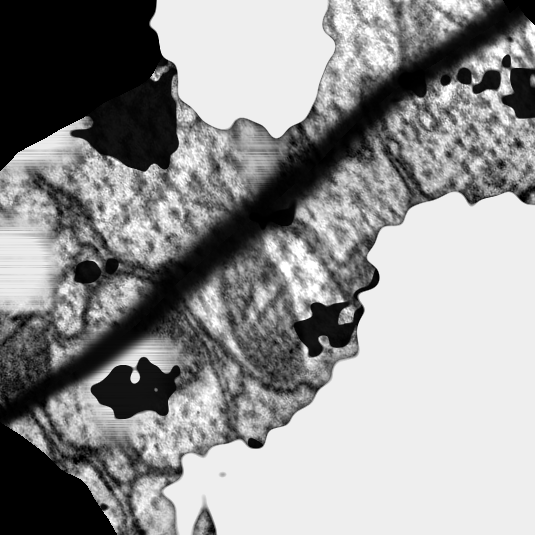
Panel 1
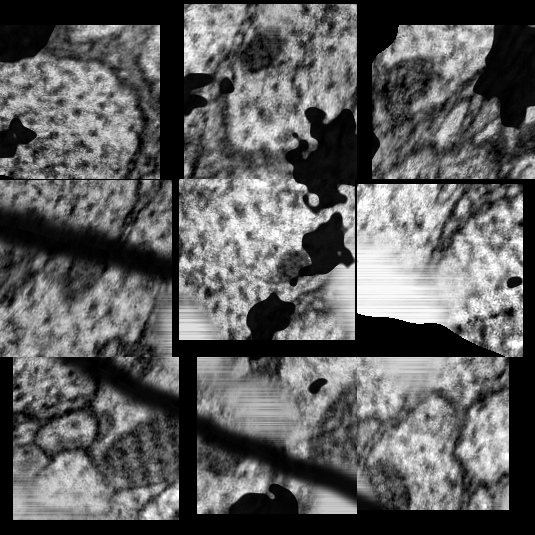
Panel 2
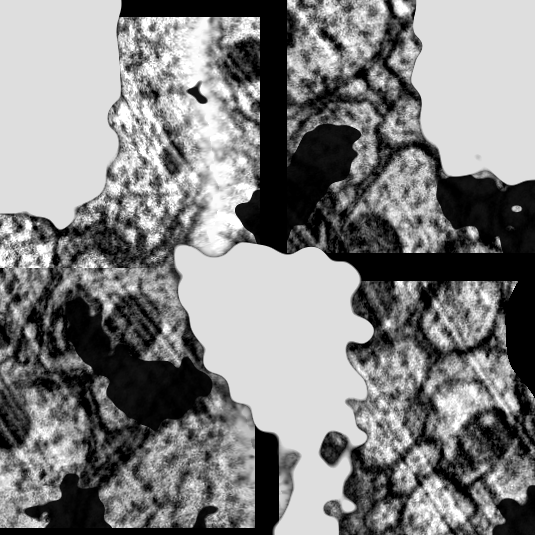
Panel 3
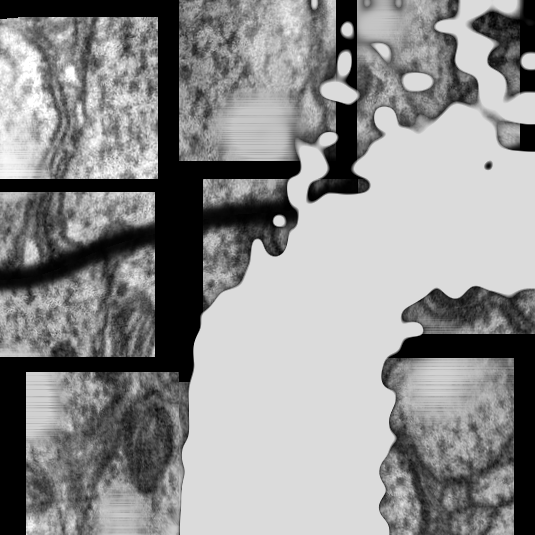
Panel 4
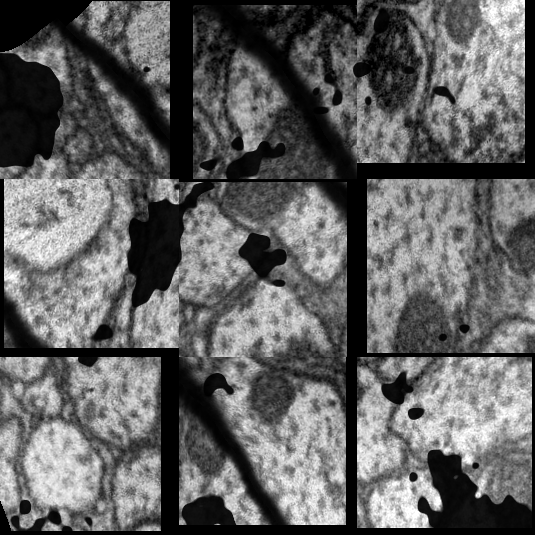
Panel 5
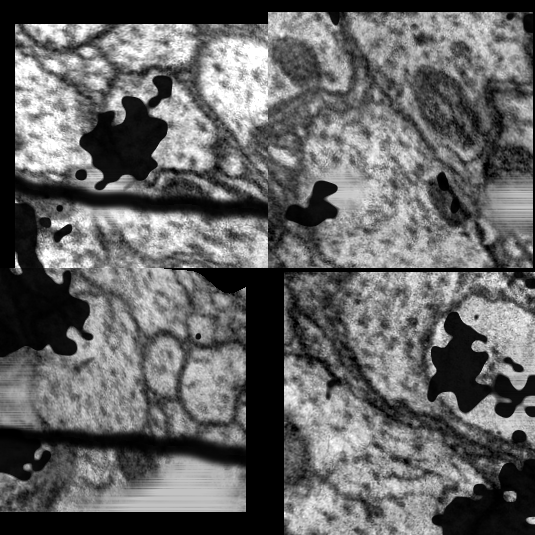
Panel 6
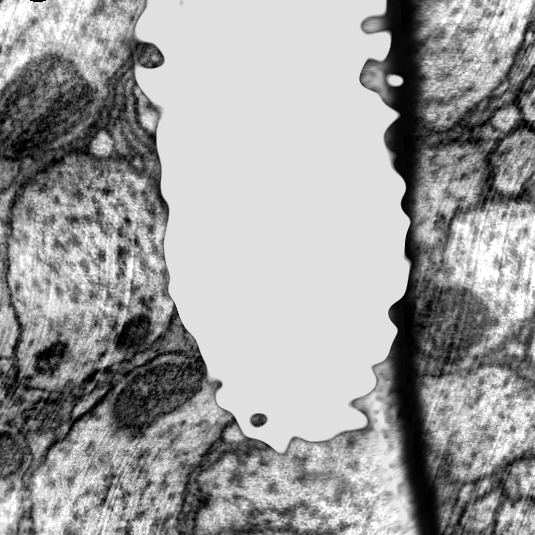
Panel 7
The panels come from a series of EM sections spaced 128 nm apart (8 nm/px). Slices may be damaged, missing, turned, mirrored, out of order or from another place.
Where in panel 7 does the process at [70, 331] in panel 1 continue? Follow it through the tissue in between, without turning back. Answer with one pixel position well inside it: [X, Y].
[532, 477]

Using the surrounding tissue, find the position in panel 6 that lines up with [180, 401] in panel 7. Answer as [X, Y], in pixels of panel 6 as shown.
[525, 154]

